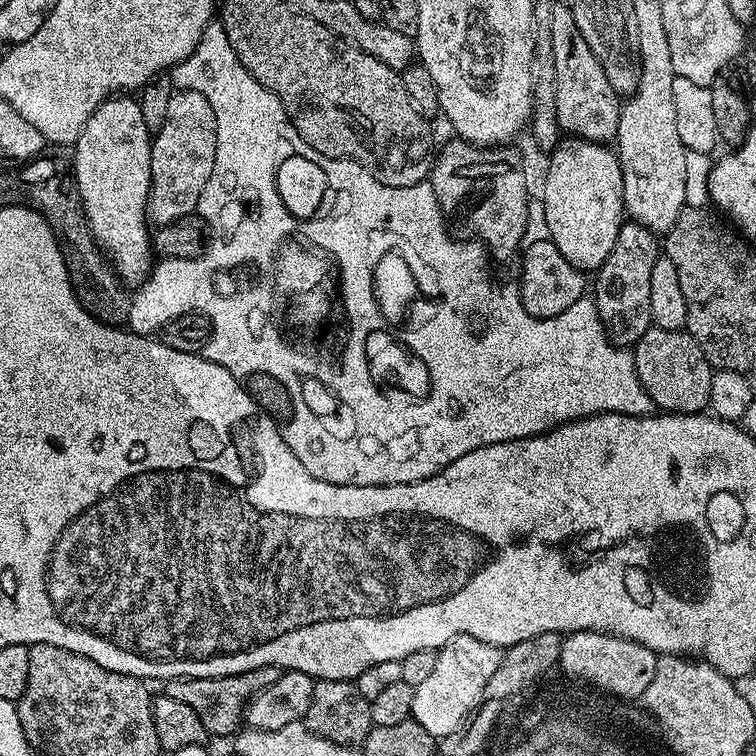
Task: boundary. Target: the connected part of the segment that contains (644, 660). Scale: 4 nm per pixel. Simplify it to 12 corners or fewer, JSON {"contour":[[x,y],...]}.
{"contour":[[567,633],[568,671],[625,695],[650,686],[657,653],[630,638]]}

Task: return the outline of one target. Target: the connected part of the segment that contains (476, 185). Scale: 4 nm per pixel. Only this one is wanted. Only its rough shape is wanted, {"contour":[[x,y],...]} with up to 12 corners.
{"contour":[[508,146],[439,149],[430,183],[451,231],[512,256],[528,180]]}

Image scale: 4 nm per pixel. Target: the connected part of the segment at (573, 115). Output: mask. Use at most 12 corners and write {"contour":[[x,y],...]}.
{"contour":[[574,14],[550,21],[556,109],[569,137],[615,141],[621,97]]}

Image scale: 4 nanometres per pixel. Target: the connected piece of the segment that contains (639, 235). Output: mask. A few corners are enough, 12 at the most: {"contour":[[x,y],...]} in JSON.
{"contour":[[626,222],[595,273],[596,309],[613,344],[653,327],[657,233]]}

